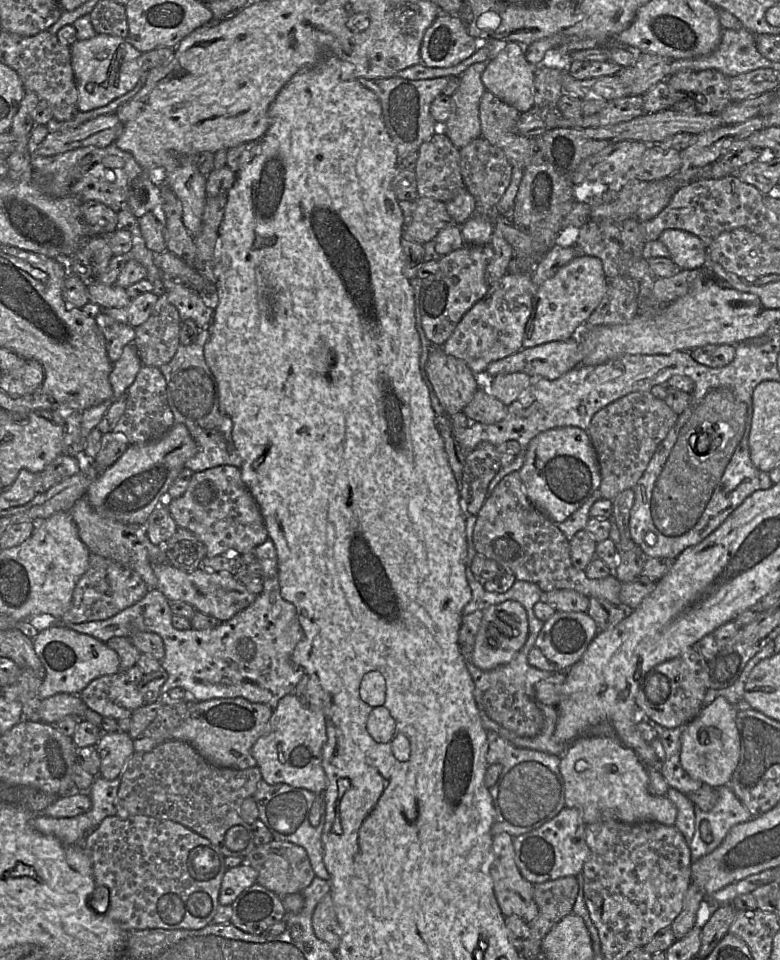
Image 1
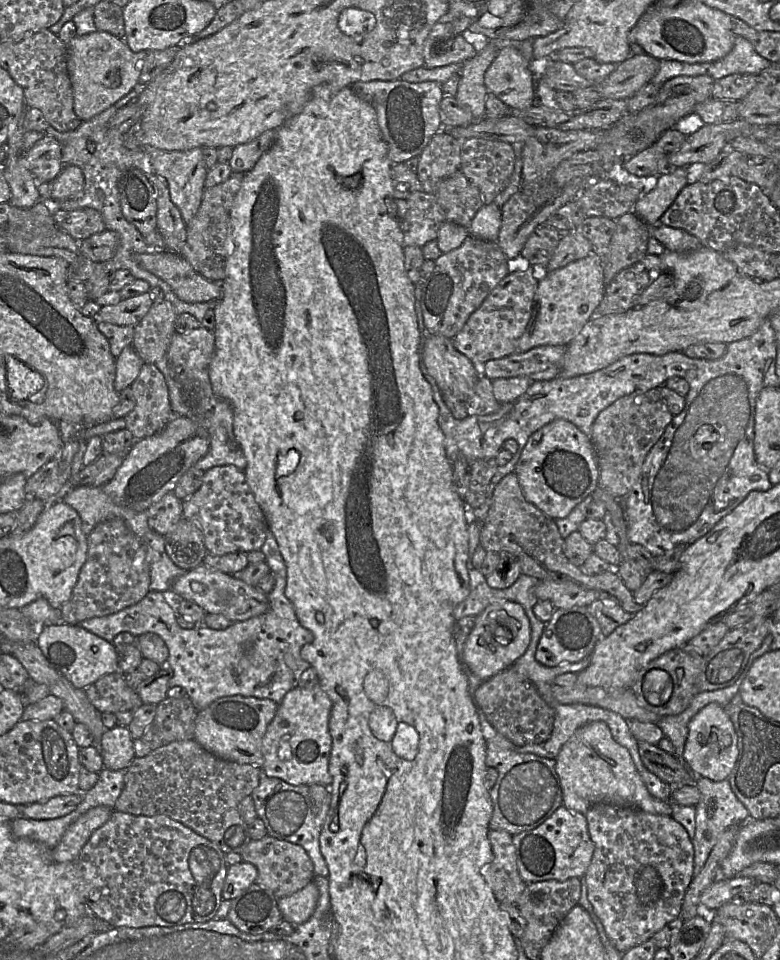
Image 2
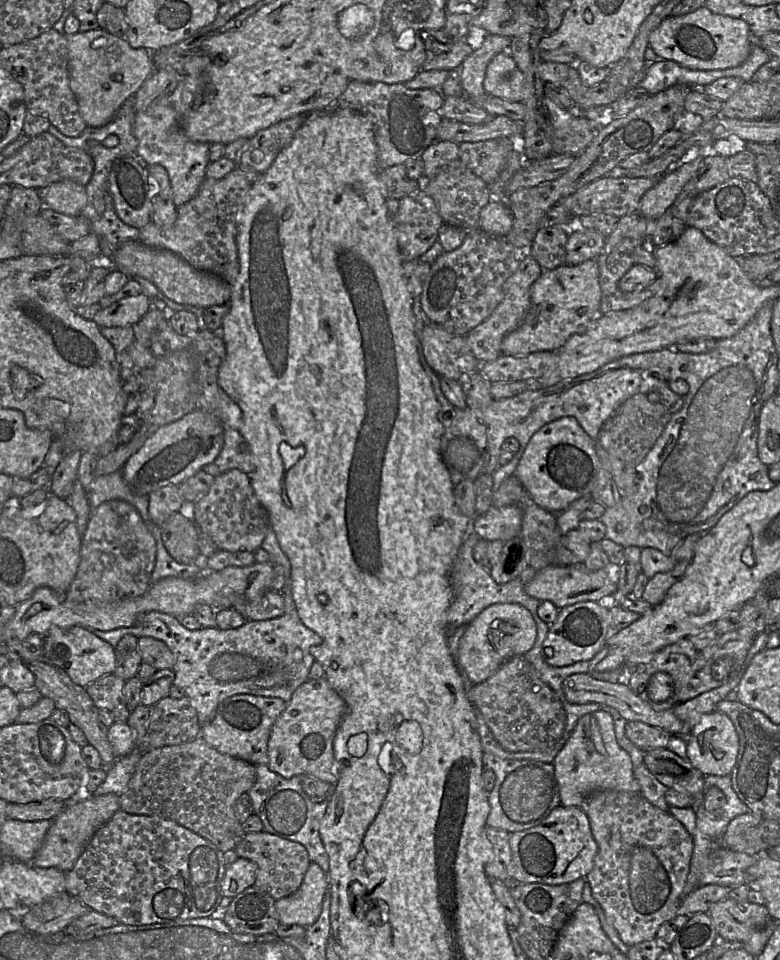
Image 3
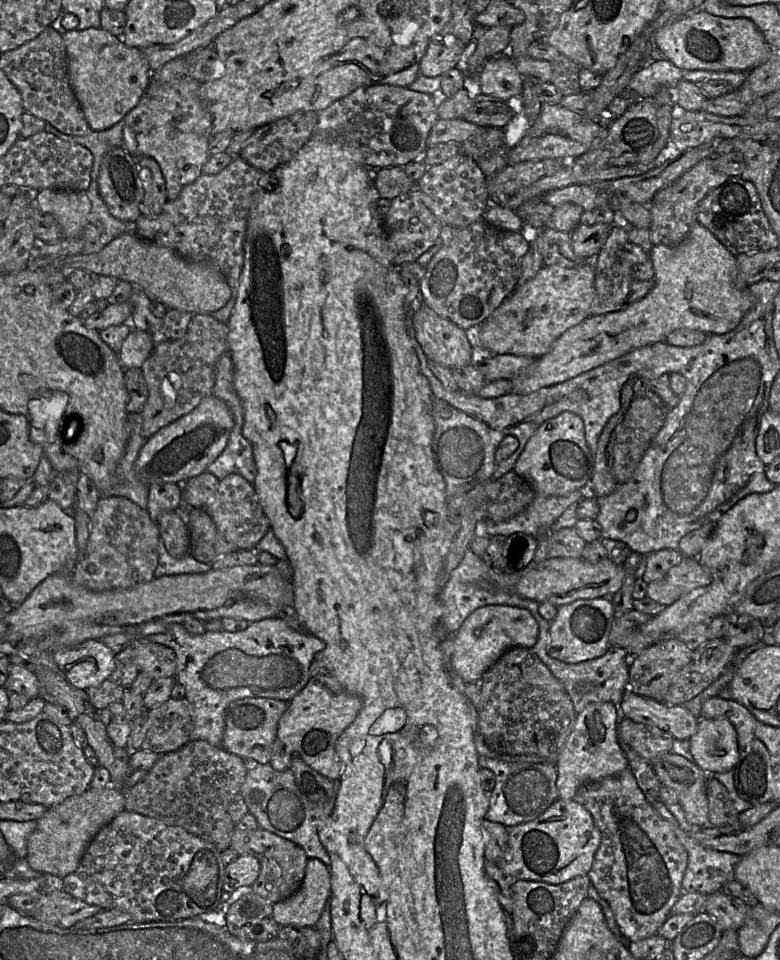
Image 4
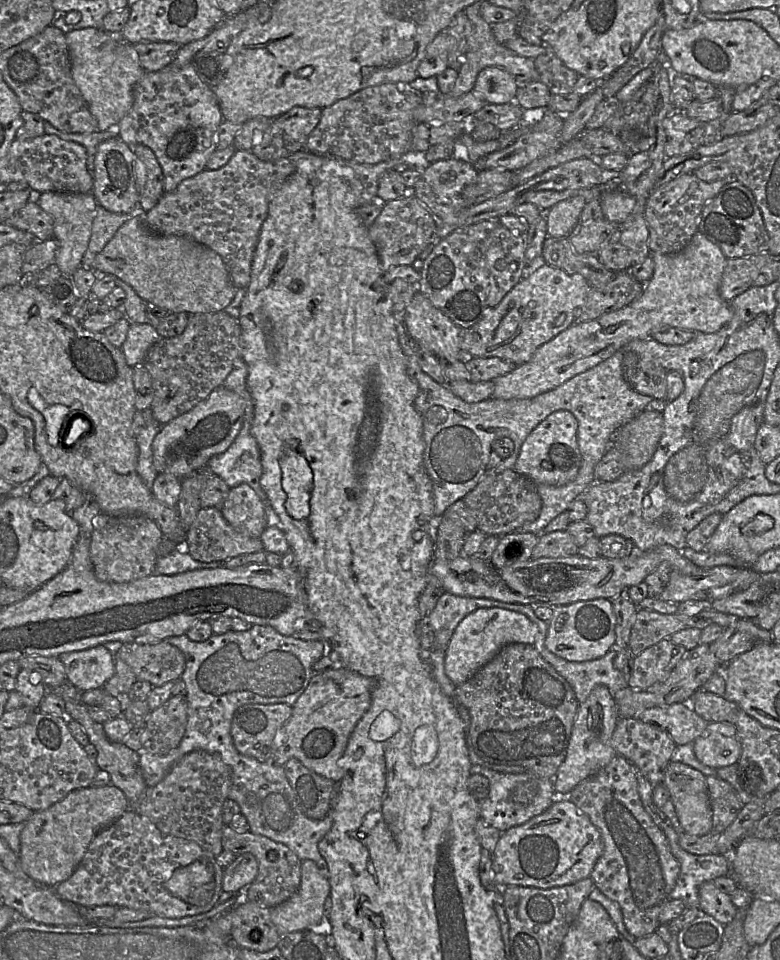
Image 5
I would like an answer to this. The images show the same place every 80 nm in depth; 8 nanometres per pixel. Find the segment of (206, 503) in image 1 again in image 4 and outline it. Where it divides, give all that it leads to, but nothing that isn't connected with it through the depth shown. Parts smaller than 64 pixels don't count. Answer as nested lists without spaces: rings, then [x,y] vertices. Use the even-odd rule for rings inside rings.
[[[231,473],[220,480],[218,489],[205,507],[218,532],[239,550],[257,550],[257,545],[270,530],[270,524],[254,487],[241,475]]]

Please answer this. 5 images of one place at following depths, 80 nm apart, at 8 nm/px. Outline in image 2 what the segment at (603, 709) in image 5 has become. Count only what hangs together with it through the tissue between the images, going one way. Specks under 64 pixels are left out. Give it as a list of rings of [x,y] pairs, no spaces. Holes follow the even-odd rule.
[[[589,722],[575,731],[556,758],[556,772],[562,787],[563,806],[569,811],[586,814],[595,804],[610,804],[636,808],[655,815],[672,816],[667,801],[649,794],[628,749],[614,740],[605,722]]]

